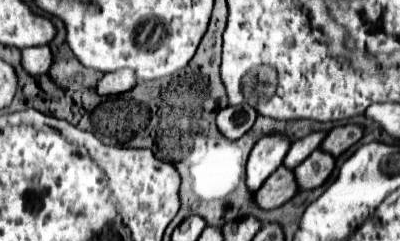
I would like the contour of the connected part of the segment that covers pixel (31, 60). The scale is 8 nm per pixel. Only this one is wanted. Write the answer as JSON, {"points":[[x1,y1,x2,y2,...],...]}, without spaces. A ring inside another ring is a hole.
{"points":[[47,45,43,47,27,47,21,49,21,65,29,75,43,75,51,67,51,51]]}

